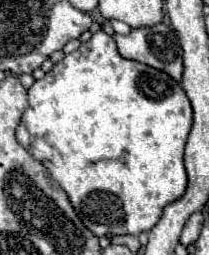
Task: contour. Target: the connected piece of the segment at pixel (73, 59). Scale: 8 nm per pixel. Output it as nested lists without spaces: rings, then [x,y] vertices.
[[[98,30],[78,50],[74,50],[72,54],[66,54],[62,62],[54,64],[54,68],[42,80],[36,80],[32,84],[32,88],[28,90],[28,100],[30,100],[30,106],[22,114],[22,122],[20,122],[18,130],[16,130],[16,138],[34,158],[38,158],[48,168],[50,176],[66,190],[74,210],[80,216],[80,220],[96,236],[112,238],[116,234],[134,234],[134,236],[138,236],[140,232],[148,232],[160,220],[164,206],[168,206],[170,202],[178,200],[184,194],[186,184],[188,184],[188,176],[186,176],[186,168],[184,168],[184,146],[186,146],[188,132],[192,128],[192,106],[190,106],[190,100],[188,100],[186,92],[182,90],[182,86],[178,82],[174,82],[166,72],[156,70],[152,66],[146,66],[142,62],[134,62],[134,60],[122,58],[118,54],[118,48],[116,48],[112,36],[108,36],[106,32]]]

